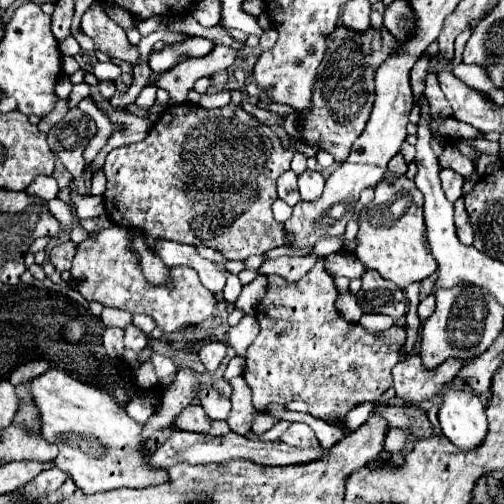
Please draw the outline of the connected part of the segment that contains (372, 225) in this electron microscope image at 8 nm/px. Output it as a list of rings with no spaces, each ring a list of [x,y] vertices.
[[[406,175],[396,177],[392,183],[380,181],[374,187],[374,199],[360,211],[360,231],[356,235],[354,255],[368,267],[376,269],[384,279],[394,281],[400,289],[406,289],[414,281],[422,281],[436,273],[436,259],[428,251],[426,223],[422,211],[424,195]]]

